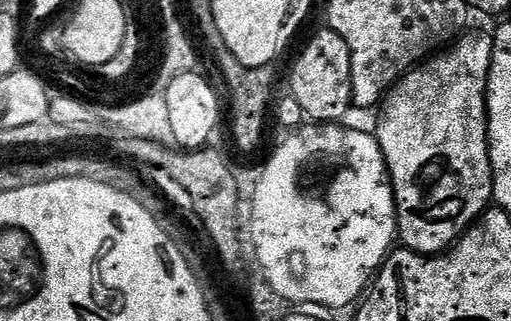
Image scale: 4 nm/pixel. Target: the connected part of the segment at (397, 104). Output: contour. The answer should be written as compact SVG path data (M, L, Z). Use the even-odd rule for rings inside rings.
M489 30L472 31L403 75L390 88L380 107L382 116L378 119L376 138L386 159L390 186L394 189L396 235L403 248L422 255L445 252L491 206L494 198L494 174L486 128L486 90L494 36Z

